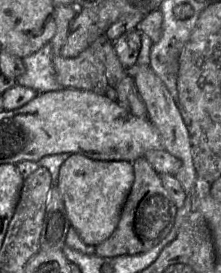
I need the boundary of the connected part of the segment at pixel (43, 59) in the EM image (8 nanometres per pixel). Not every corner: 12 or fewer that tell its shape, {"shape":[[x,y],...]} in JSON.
{"shape":[[50,42],[23,60],[16,84],[37,93],[64,89]]}

